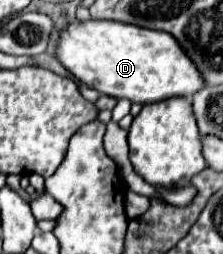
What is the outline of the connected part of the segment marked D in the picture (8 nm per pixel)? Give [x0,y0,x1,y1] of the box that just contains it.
[55,19,205,105]

